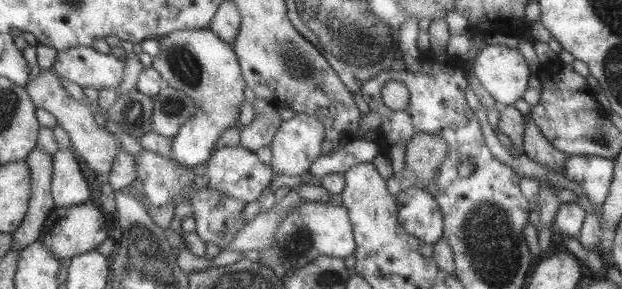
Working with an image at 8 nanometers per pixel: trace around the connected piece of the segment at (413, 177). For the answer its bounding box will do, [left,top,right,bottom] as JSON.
[387,133,447,197]

